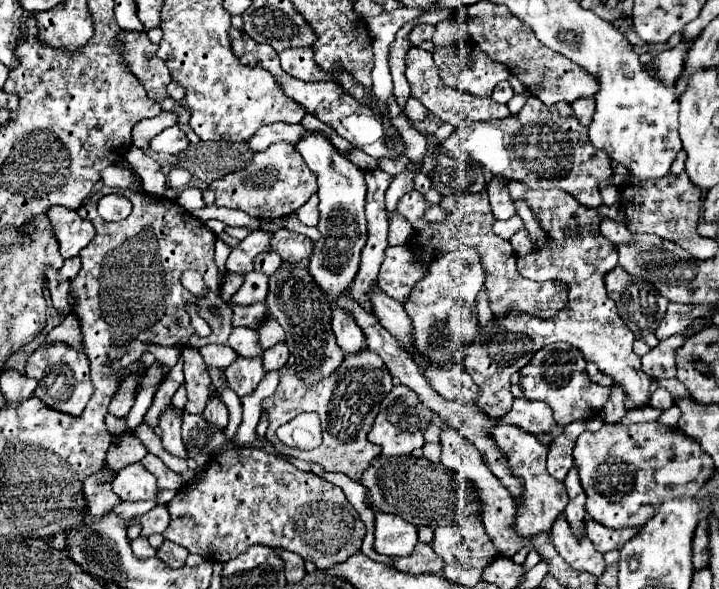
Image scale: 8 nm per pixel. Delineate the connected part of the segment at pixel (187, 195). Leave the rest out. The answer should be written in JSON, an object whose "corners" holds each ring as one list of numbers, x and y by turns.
{"corners":[[185,187,185,189,179,193,177,203,179,203,183,209,187,209,187,211,197,209,197,207,205,207,205,201,203,201,203,197,201,197,201,189,199,189,199,187]]}

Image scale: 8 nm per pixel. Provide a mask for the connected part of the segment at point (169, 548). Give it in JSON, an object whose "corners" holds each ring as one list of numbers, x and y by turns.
{"corners":[[165,541,157,551,157,557,169,563,169,567,183,567,187,555,189,555,187,549,181,549,181,545,171,545,171,541]]}

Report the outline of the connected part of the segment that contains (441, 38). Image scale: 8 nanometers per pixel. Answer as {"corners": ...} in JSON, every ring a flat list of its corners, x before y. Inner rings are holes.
{"corners":[[447,19,447,21,441,21,437,23,437,31,433,35,433,43,439,45,439,47,453,47,457,41,461,39,471,39,465,25,453,21,453,19]]}

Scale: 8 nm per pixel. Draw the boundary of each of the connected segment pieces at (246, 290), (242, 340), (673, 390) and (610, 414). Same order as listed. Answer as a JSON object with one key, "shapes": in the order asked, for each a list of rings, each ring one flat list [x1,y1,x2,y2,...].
{"shapes":[[[247,273,245,281,241,285,241,291,237,291,231,301,237,305,255,305,255,303,265,303,267,297,267,277,263,273]],[[233,327,229,345,241,355,241,357,263,357,265,349,259,343,259,333,249,327]],[[677,378,660,380,659,387,667,389,673,398,685,397,689,395,686,387]],[[611,385,611,397,603,409,603,421,605,423,617,423,625,413,627,413,625,393,621,393,621,389,617,385]]]}

